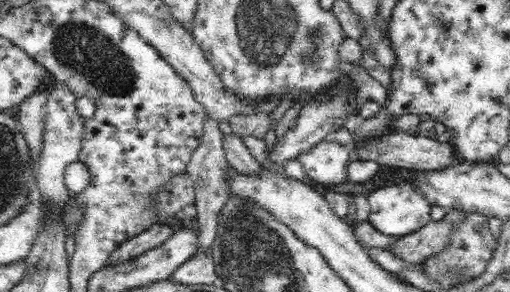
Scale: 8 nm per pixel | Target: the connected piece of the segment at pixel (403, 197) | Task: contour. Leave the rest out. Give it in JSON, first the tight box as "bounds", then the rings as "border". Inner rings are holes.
{"bounds":[367,185,432,238],"border":[[[393,185],[383,187],[382,189],[378,188],[370,193],[368,198],[370,213],[367,221],[383,234],[398,238],[418,231],[421,227],[428,225],[430,221],[430,208],[432,205],[408,185]]]}

